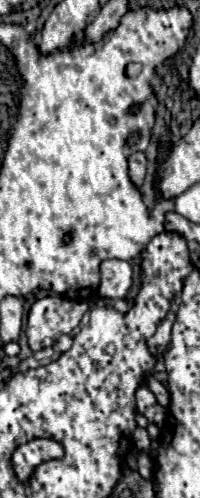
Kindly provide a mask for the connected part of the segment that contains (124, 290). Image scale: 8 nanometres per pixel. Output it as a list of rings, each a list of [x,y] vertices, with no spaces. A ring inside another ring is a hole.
[[[104,260],[100,266],[100,296],[102,298],[124,298],[132,286],[132,264],[124,260]]]

